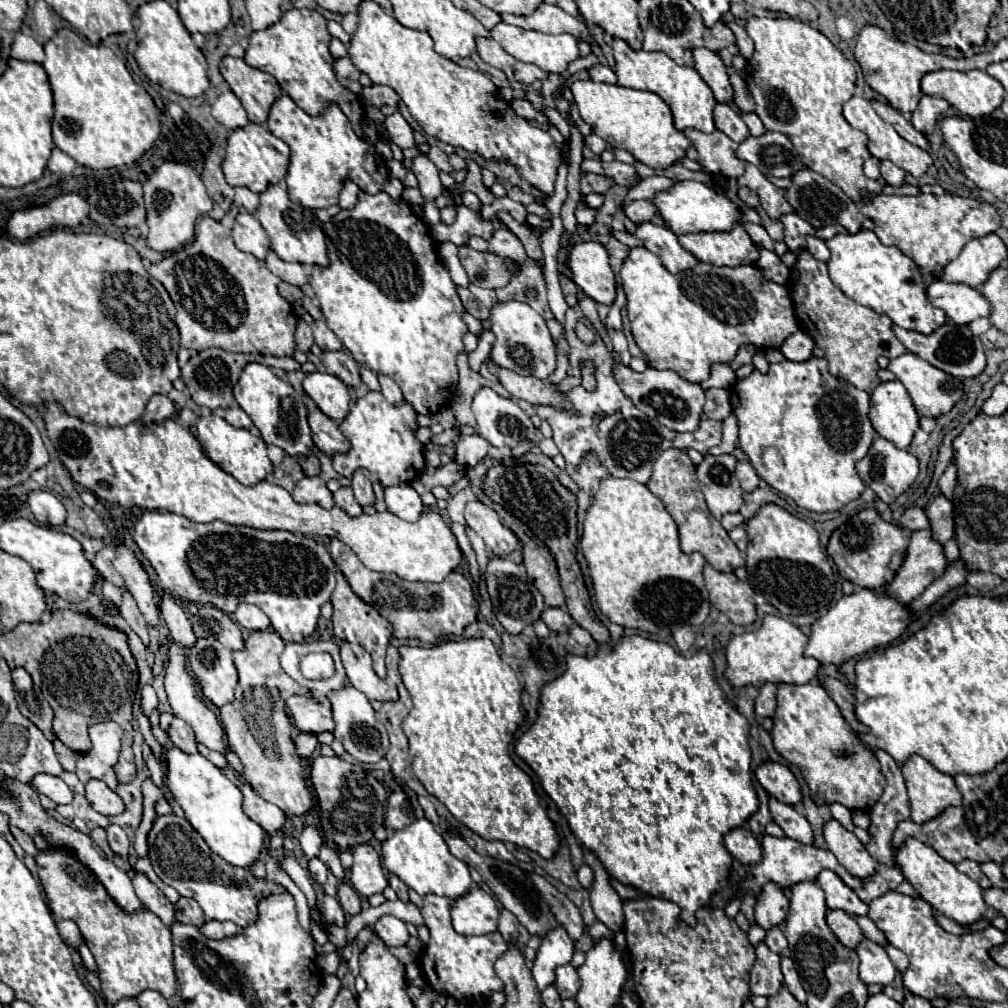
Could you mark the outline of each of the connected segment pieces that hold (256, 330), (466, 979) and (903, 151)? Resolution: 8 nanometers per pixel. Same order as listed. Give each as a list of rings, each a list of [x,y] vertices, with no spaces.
[[[202,216],[196,222],[194,242],[184,246],[182,250],[172,252],[170,256],[154,262],[148,272],[158,278],[170,298],[176,304],[176,324],[180,330],[180,344],[184,348],[202,352],[206,348],[222,348],[228,352],[248,352],[248,354],[270,354],[270,356],[292,356],[296,350],[294,328],[298,316],[280,294],[278,294],[278,278],[270,274],[264,262],[258,262],[252,254],[240,252],[232,240],[230,228],[222,222]]]
[[[428,894],[424,898],[422,916],[430,926],[428,964],[424,962],[428,984],[432,984],[438,994],[464,998],[470,1004],[486,1002],[494,990],[502,990],[502,980],[494,974],[492,964],[508,948],[508,942],[498,932],[490,932],[484,936],[460,936],[450,924],[450,902],[452,900],[436,894]]]
[[[852,96],[852,98],[844,104],[844,118],[848,120],[848,124],[850,124],[852,128],[862,130],[864,134],[868,134],[868,138],[870,138],[868,150],[870,150],[870,154],[876,156],[878,160],[892,160],[896,166],[900,166],[902,170],[906,170],[908,174],[912,174],[912,176],[916,176],[916,178],[922,176],[922,174],[928,170],[928,166],[932,164],[930,154],[928,154],[926,150],[910,144],[910,142],[904,140],[902,136],[898,136],[898,132],[892,128],[892,124],[884,122],[884,120],[874,112],[872,104],[870,104],[866,98],[862,98],[862,96]]]

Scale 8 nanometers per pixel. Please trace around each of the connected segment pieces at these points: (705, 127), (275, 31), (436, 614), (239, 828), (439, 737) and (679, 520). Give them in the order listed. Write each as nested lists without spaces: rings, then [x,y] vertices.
[[[614,38],[612,42],[612,52],[616,60],[616,76],[618,84],[626,88],[636,88],[636,90],[648,90],[658,94],[672,110],[674,114],[674,126],[678,130],[694,128],[700,132],[714,132],[714,118],[712,110],[716,106],[714,94],[710,86],[702,80],[702,76],[690,68],[690,66],[678,66],[672,58],[668,58],[662,52],[644,52],[644,50],[632,50],[624,40]]]
[[[292,8],[274,26],[268,26],[266,30],[254,32],[250,36],[250,46],[246,50],[244,60],[262,72],[272,74],[282,86],[282,92],[288,94],[310,116],[320,116],[320,102],[324,106],[328,104],[340,106],[340,110],[350,120],[352,130],[360,136],[362,128],[358,126],[358,122],[364,114],[364,106],[356,94],[338,84],[330,64],[332,62],[332,54],[328,50],[330,40],[332,36],[322,14],[306,8],[304,10]]]
[[[336,538],[330,540],[330,556],[336,562],[338,570],[346,576],[354,594],[366,604],[374,606],[378,614],[394,626],[396,638],[418,638],[422,642],[436,642],[438,636],[462,636],[464,626],[474,622],[478,616],[478,602],[474,598],[474,590],[460,572],[452,572],[440,584],[406,582],[396,574],[368,570],[350,550],[350,546]]]
[[[170,748],[166,752],[168,762],[168,788],[174,800],[182,806],[188,822],[194,830],[206,840],[214,854],[224,858],[232,866],[250,868],[264,850],[266,832],[252,822],[242,810],[242,792],[240,788],[226,778],[226,774],[216,768],[202,754],[186,754],[178,748]]]
[[[458,638],[458,640],[446,640],[442,644],[434,644],[434,646],[400,646],[398,648],[402,660],[400,660],[400,676],[402,676],[402,682],[406,686],[406,690],[410,692],[412,696],[412,710],[410,714],[406,716],[402,728],[408,736],[408,742],[410,742],[410,756],[412,756],[412,772],[414,776],[424,784],[424,788],[428,790],[428,794],[436,796],[448,810],[450,814],[460,822],[464,824],[466,828],[470,828],[472,832],[476,832],[478,836],[482,836],[484,840],[500,840],[500,842],[512,842],[516,846],[522,846],[522,848],[530,848],[534,852],[538,852],[542,858],[552,858],[556,848],[558,848],[558,838],[556,838],[556,830],[554,830],[554,824],[552,820],[546,816],[546,810],[540,806],[540,800],[534,792],[534,786],[532,786],[532,780],[526,772],[522,772],[514,760],[510,758],[510,742],[512,742],[512,736],[520,730],[520,726],[524,724],[524,710],[522,710],[522,684],[516,676],[516,672],[500,658],[498,650],[494,648],[492,640],[486,640],[486,638]]]
[[[666,450],[662,456],[654,462],[652,478],[648,482],[648,488],[652,494],[656,494],[666,510],[672,514],[672,518],[678,524],[680,530],[680,548],[682,552],[700,552],[708,564],[712,564],[720,572],[734,572],[736,568],[744,566],[744,558],[736,544],[730,540],[728,532],[722,528],[722,524],[708,512],[708,506],[702,498],[702,490],[698,486],[694,464],[690,462],[688,454],[684,450]]]

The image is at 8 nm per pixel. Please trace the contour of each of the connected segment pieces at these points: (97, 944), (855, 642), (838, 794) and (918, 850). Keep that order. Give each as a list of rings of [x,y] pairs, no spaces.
[[[46,850],[36,856],[38,874],[46,888],[46,898],[56,918],[70,918],[78,924],[98,968],[102,994],[108,1004],[118,1004],[124,998],[136,998],[144,990],[158,990],[164,998],[176,992],[176,976],[172,964],[172,934],[162,920],[140,910],[138,914],[122,914],[102,884],[76,858],[62,850]]]
[[[860,590],[850,596],[842,596],[826,616],[812,624],[808,646],[804,656],[816,658],[822,666],[842,666],[846,660],[864,654],[872,648],[890,644],[896,640],[912,620],[908,608],[898,604],[894,598],[880,596],[874,590]]]
[[[808,682],[808,684],[802,684],[802,686],[778,684],[776,702],[778,702],[778,706],[776,706],[776,714],[772,718],[774,726],[772,726],[772,732],[770,732],[776,752],[784,760],[788,760],[790,764],[794,764],[802,770],[802,776],[804,776],[806,784],[810,786],[810,790],[820,800],[824,800],[826,804],[840,802],[850,810],[866,810],[868,812],[878,802],[878,798],[882,796],[886,778],[880,774],[880,766],[878,766],[878,760],[872,754],[872,750],[862,746],[862,742],[850,730],[850,726],[842,718],[836,702],[828,696],[828,692],[818,682]]]
[[[908,838],[904,842],[904,846],[898,850],[896,860],[900,864],[900,870],[902,870],[904,878],[940,914],[952,918],[960,926],[970,926],[970,924],[974,924],[974,922],[978,922],[978,920],[982,920],[986,916],[988,906],[986,906],[986,902],[982,898],[982,888],[972,878],[968,878],[966,874],[958,872],[954,864],[950,864],[948,860],[944,860],[930,846],[922,844],[922,842],[914,840],[914,838]]]

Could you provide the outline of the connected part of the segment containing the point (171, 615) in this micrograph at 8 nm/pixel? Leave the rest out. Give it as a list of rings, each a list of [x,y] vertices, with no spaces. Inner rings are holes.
[[[166,596],[158,598],[158,608],[166,620],[172,640],[182,646],[192,646],[196,642],[196,636],[192,632],[192,626],[184,608],[174,598],[166,598]]]

